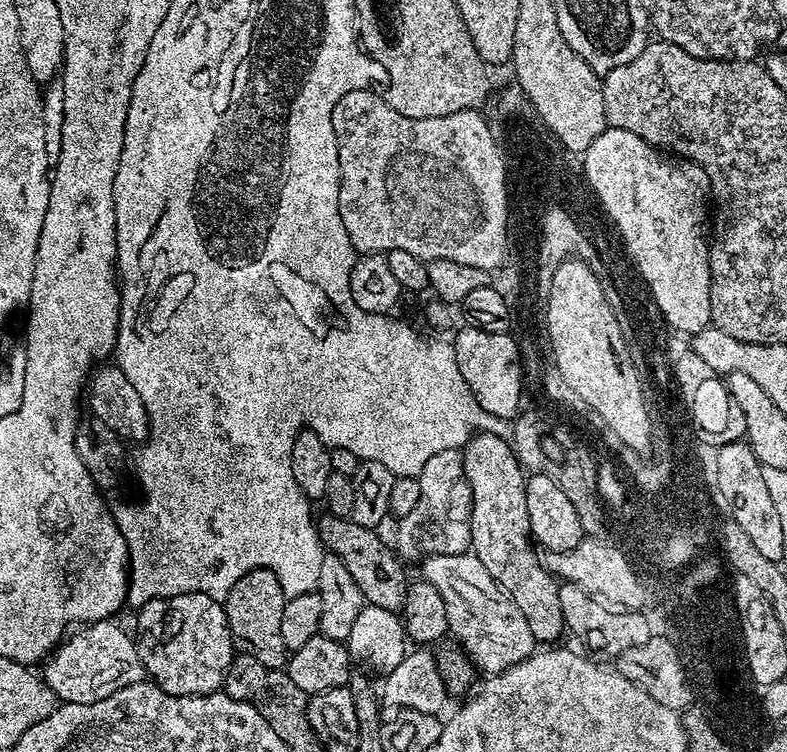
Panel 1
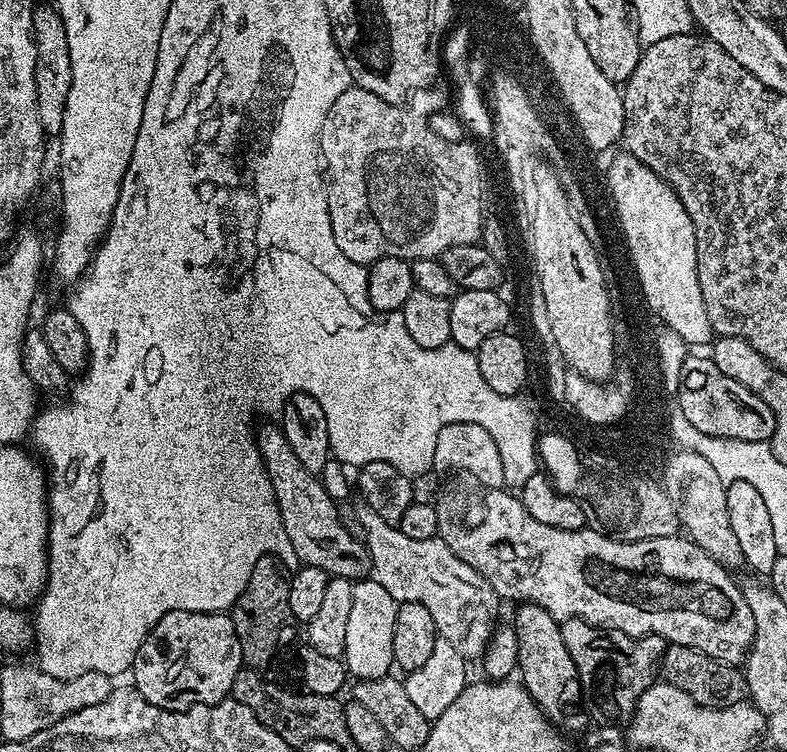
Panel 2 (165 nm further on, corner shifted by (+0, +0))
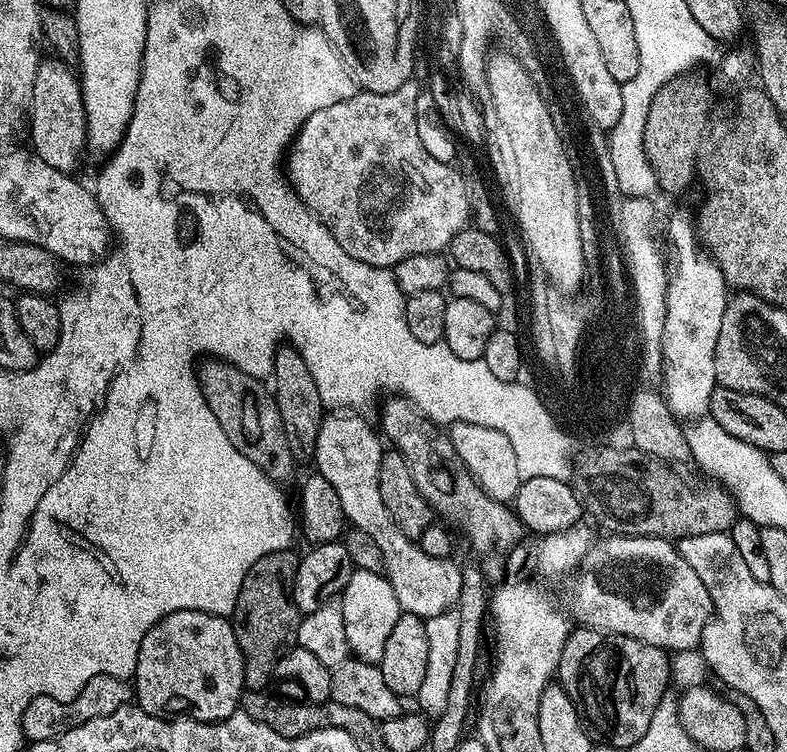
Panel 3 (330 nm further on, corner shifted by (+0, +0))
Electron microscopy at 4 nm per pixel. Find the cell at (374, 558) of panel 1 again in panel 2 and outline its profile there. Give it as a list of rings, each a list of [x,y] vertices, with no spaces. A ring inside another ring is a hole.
[[[264,422],[261,428],[259,425],[255,429],[256,445],[264,463],[264,473],[270,478],[274,490],[286,538],[290,538],[290,546],[294,546],[297,561],[301,565],[318,566],[318,570],[326,570],[329,577],[341,576],[353,582],[365,579],[372,570],[368,547],[342,526],[342,518],[338,518],[336,509],[337,501],[326,494],[319,475],[306,470],[302,462],[298,462],[290,442],[286,442],[283,427],[279,423],[268,423],[272,422]]]

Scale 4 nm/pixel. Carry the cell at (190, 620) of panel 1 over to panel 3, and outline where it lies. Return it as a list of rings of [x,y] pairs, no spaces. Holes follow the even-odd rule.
[[[178,610],[171,612],[152,627],[142,638],[134,673],[134,700],[152,716],[187,718],[189,720],[225,720],[241,707],[244,686],[244,659],[234,638],[229,617],[215,616],[212,612]]]

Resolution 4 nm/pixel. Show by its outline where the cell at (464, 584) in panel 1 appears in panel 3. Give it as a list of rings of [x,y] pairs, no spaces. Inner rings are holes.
[[[337,410],[329,411],[325,415],[322,426],[318,430],[318,446],[314,461],[315,471],[322,478],[326,478],[326,482],[330,482],[330,486],[334,486],[334,491],[338,493],[338,498],[342,502],[345,521],[351,527],[366,530],[366,534],[370,534],[370,538],[374,538],[378,550],[382,550],[382,562],[384,563],[382,572],[383,575],[387,576],[390,586],[394,590],[394,598],[398,598],[401,609],[425,618],[447,612],[460,599],[460,591],[462,590],[461,565],[455,564],[455,559],[452,558],[446,560],[430,558],[430,554],[426,554],[426,550],[422,550],[417,541],[406,538],[406,534],[402,534],[398,530],[398,526],[394,526],[394,518],[390,518],[390,510],[386,510],[386,505],[383,504],[378,490],[378,470],[382,466],[382,458],[386,448],[377,429],[375,427],[372,429],[363,418],[365,417],[359,411]]]

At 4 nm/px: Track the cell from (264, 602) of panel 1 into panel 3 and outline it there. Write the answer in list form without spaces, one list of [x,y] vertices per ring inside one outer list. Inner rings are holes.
[[[286,547],[282,550],[274,550],[270,554],[262,554],[262,558],[258,558],[258,562],[254,562],[254,566],[250,566],[250,570],[238,590],[238,598],[230,619],[234,638],[238,638],[238,646],[242,650],[244,659],[244,686],[250,692],[265,691],[269,687],[268,683],[276,676],[276,663],[291,648],[297,647],[296,635],[302,613],[294,602],[292,591],[294,590],[296,571],[300,565],[300,556],[292,551],[291,547]]]

